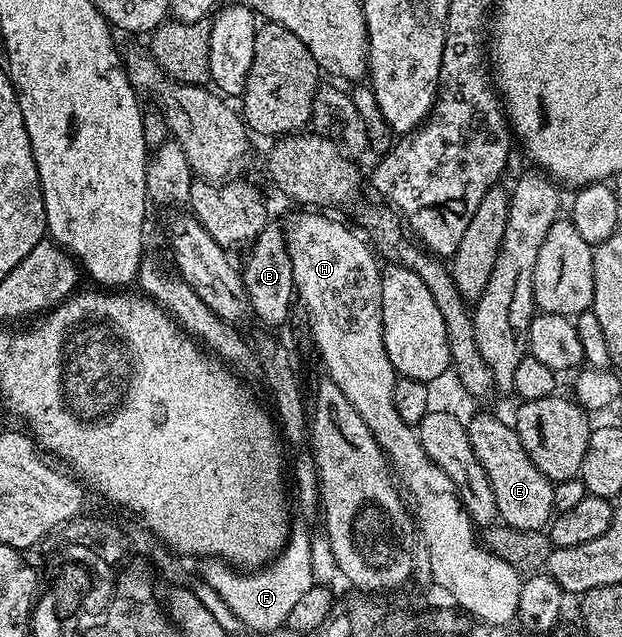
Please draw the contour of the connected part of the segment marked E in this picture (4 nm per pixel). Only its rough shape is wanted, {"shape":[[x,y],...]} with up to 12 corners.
{"shape":[[474,415],[466,432],[499,520],[542,531],[554,483],[513,426]]}

